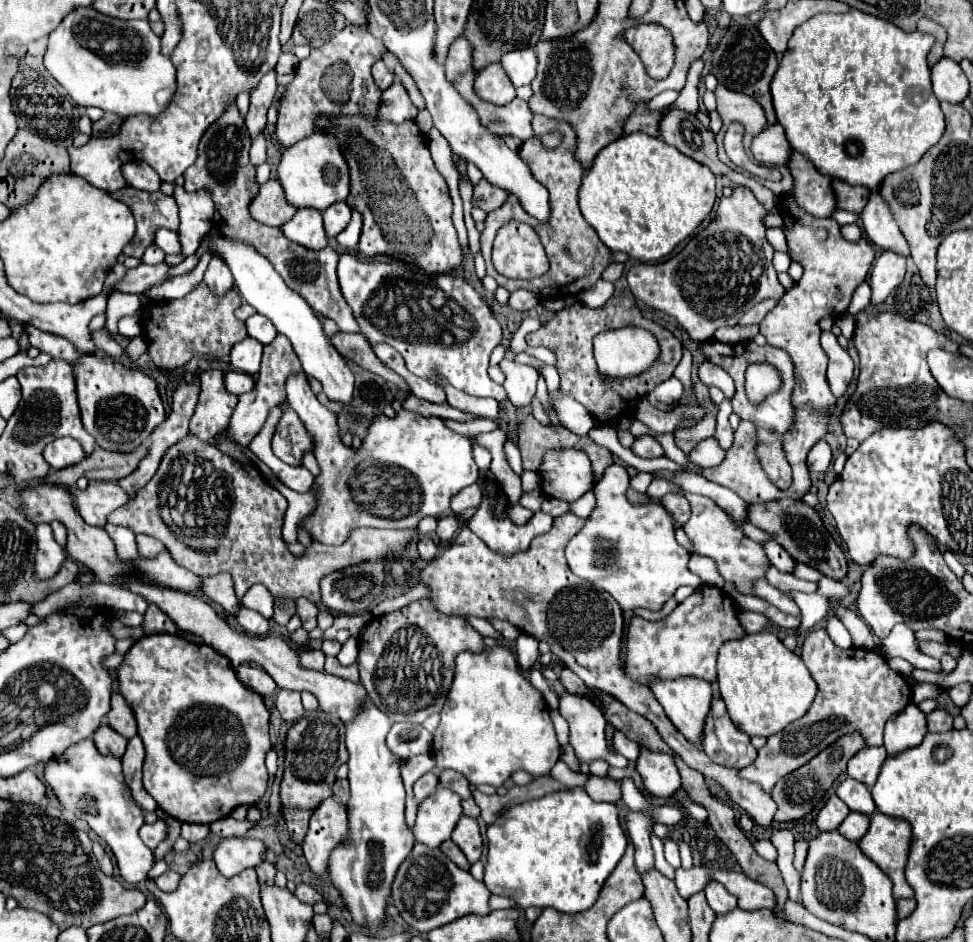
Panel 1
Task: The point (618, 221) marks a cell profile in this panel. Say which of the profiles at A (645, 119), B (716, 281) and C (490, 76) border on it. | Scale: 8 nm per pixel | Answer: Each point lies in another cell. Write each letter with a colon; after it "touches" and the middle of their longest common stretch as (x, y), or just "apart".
A: touches (641, 131)
B: touches (651, 262)
C: apart

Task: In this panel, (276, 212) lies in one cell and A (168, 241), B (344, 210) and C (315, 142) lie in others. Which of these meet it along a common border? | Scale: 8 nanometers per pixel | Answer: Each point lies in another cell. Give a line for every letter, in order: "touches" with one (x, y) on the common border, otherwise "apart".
A: apart
B: apart
C: touches (284, 195)

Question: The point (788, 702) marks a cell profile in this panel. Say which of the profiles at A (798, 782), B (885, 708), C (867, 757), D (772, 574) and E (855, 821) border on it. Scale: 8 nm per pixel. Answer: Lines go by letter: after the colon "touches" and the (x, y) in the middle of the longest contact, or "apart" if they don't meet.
A: apart
B: touches (811, 702)
C: apart
D: apart
E: apart

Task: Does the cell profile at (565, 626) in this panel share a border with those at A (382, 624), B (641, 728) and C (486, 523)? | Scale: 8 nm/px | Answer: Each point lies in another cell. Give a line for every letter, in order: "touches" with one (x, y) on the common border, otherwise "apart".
A: touches (444, 613)
B: touches (635, 712)
C: touches (506, 553)

